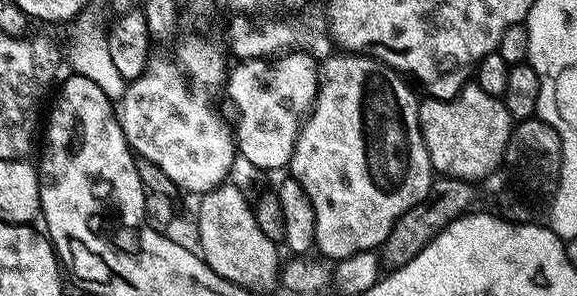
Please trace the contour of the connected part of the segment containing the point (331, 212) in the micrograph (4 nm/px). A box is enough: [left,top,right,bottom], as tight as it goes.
[289,52,433,260]

